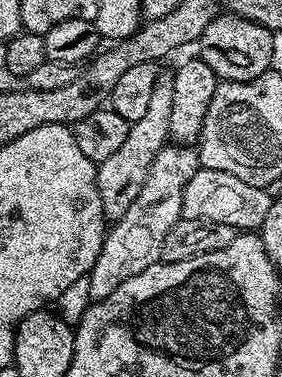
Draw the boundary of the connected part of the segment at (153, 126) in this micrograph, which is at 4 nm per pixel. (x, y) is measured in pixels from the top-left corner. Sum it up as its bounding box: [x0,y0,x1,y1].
[95,72,173,222]

